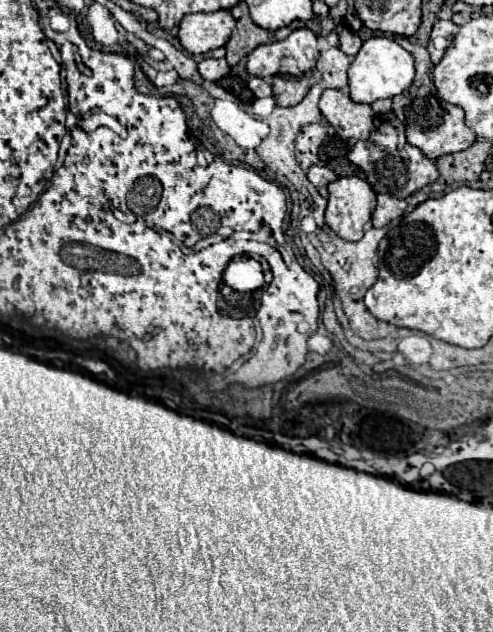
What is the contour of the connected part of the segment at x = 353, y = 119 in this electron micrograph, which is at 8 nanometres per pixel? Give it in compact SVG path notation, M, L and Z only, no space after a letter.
M325 89L319 101L321 115L343 139L369 139L373 131L373 111L369 105L353 103L339 89Z

